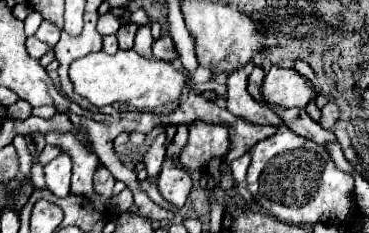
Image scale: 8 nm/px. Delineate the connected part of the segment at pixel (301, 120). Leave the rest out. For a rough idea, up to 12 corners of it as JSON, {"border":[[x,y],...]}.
{"border":[[273,107],[285,125],[319,145],[335,141],[305,109]]}

